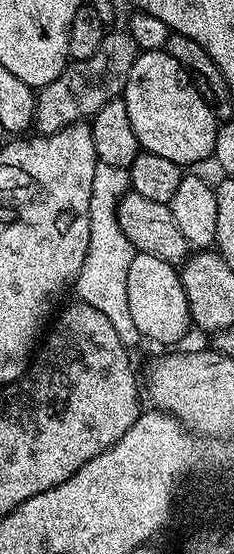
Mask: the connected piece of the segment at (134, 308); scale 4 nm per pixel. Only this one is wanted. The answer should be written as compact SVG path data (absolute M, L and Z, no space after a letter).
M136 252L133 263L129 263L129 315L137 323L140 338L160 341L171 347L192 328L189 303L185 299L185 287L179 278L179 269L163 258Z

